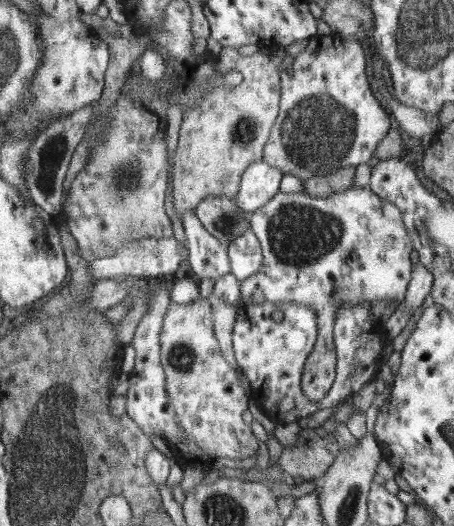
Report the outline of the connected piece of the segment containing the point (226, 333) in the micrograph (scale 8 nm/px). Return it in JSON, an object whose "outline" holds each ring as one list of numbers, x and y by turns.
{"outline":[[214,292,209,295,209,301,213,305,213,321,216,322,216,336,219,339,220,348,224,352,225,358,233,366,234,370,242,371,236,362,236,353,234,350,234,326,237,322,237,304,231,304,217,297]]}

